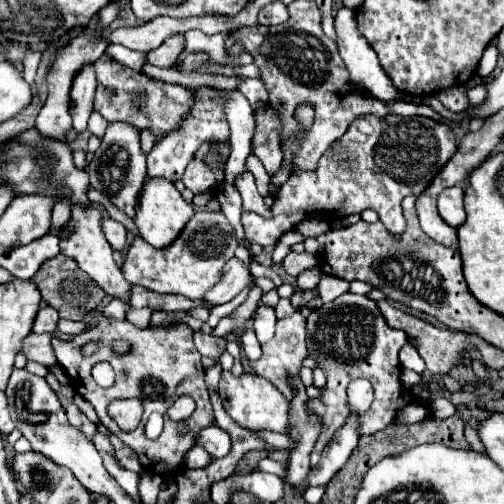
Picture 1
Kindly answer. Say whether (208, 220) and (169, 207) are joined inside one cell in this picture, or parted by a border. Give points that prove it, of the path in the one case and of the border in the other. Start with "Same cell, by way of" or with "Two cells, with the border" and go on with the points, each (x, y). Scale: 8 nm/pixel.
Two cells, with the border (141, 238), (156, 249), (166, 248), (178, 239), (179, 234), (184, 230), (187, 222), (190, 221), (191, 216), (195, 215), (196, 211)

